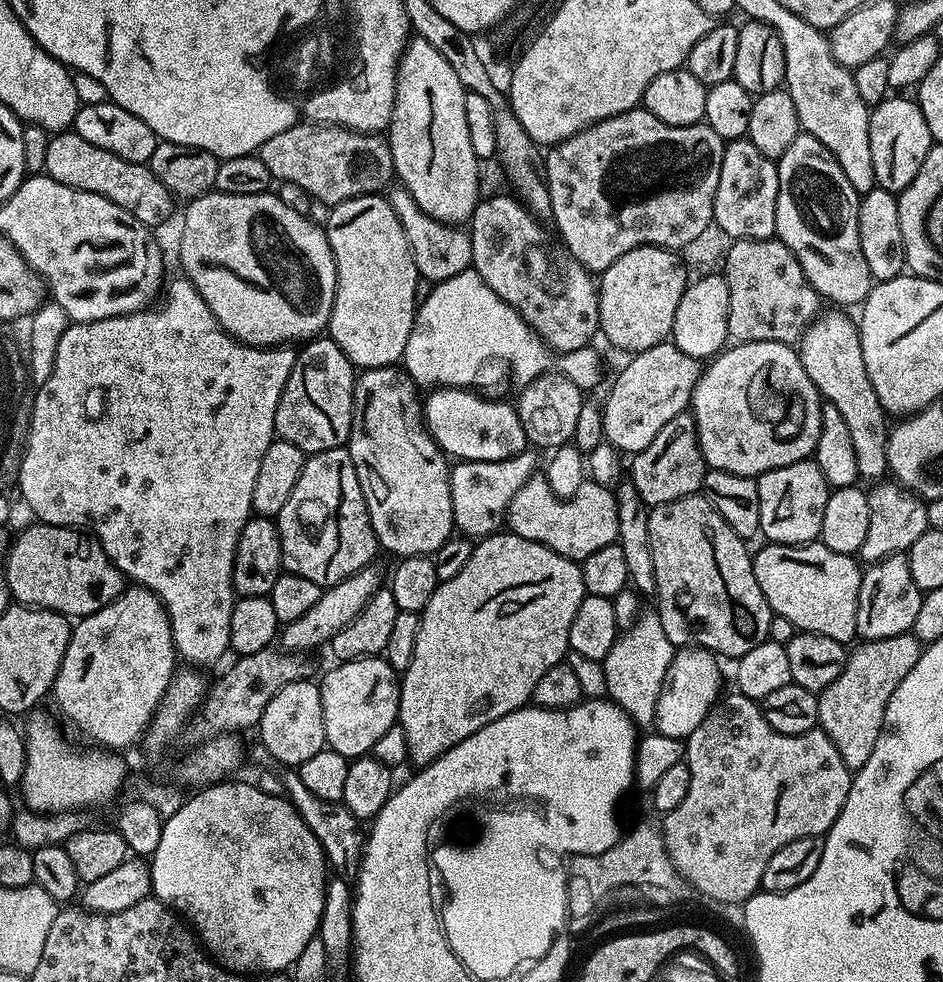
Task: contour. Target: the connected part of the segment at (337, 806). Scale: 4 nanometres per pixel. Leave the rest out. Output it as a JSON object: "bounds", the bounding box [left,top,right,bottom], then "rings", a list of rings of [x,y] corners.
{"bounds":[279,771,365,881],"rings":[[[281,771],[279,778],[284,783],[287,799],[291,800],[292,805],[298,810],[302,822],[310,826],[310,834],[318,838],[329,869],[343,880],[355,881],[360,872],[360,859],[364,853],[365,833],[362,831],[361,821],[357,820],[354,814],[350,814],[350,810],[343,802],[326,802],[326,798],[318,798],[318,794],[313,794],[302,782],[299,771]]]}

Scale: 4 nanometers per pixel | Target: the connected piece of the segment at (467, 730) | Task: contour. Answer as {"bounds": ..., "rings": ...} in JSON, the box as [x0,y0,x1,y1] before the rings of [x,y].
{"bounds":[398,530,585,766],"rings":[[[507,530],[498,531],[493,536],[483,537],[473,547],[466,566],[462,566],[462,570],[458,570],[458,574],[454,574],[454,578],[441,580],[434,590],[434,598],[430,598],[430,602],[426,602],[426,606],[418,614],[420,625],[418,626],[418,642],[414,642],[414,658],[410,662],[410,666],[399,677],[400,715],[398,722],[402,726],[402,730],[406,730],[406,750],[409,761],[413,765],[416,763],[416,766],[434,762],[442,754],[446,754],[446,750],[458,746],[458,742],[462,742],[466,738],[470,738],[470,734],[482,730],[482,726],[525,707],[531,701],[534,686],[538,686],[542,674],[546,674],[546,670],[550,670],[550,666],[561,663],[567,657],[570,651],[568,647],[570,622],[574,622],[574,614],[578,614],[578,606],[584,601],[585,595],[582,570],[577,561],[568,560],[538,542],[530,542]]]}

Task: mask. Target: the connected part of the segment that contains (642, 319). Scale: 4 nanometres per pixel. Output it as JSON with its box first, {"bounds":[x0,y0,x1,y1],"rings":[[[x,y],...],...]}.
{"bounds":[598,244,690,354],"rings":[[[647,244],[630,250],[614,262],[606,271],[599,273],[598,291],[600,294],[600,332],[616,348],[627,354],[650,350],[650,346],[665,343],[671,337],[674,326],[674,310],[682,302],[682,294],[690,283],[689,269],[679,251],[670,248],[655,248]]]}

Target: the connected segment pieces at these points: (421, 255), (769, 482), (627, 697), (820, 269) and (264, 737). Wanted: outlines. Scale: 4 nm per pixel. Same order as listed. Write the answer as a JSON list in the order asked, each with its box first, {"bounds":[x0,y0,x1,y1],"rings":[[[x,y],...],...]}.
[{"bounds":[386,186,472,282],"rings":[[[403,186],[389,187],[386,198],[390,206],[394,206],[394,214],[398,214],[402,230],[406,230],[406,242],[410,246],[416,274],[421,281],[439,282],[454,278],[454,274],[462,274],[472,268],[472,235],[463,227],[443,224],[438,218],[426,214],[426,210],[422,210],[422,206],[418,206],[418,202],[410,198]]]},{"bounds":[756,459,830,544],"rings":[[[815,459],[799,460],[790,466],[764,472],[756,480],[756,485],[760,507],[760,531],[765,541],[774,544],[811,544],[819,537],[822,530],[822,513],[826,510],[830,486]]]},{"bounds":[602,610,677,725],"rings":[[[656,610],[641,611],[634,624],[623,629],[617,635],[614,646],[610,646],[610,654],[606,654],[602,661],[608,687],[606,696],[632,719],[633,724],[651,725],[655,721],[659,695],[662,694],[667,671],[677,651],[677,645],[666,638],[666,630],[662,630],[660,614]]]},{"bounds":[776,134,873,306],"rings":[[[801,134],[794,138],[794,142],[790,142],[790,146],[786,149],[786,154],[782,154],[777,163],[778,170],[778,218],[776,219],[776,236],[783,244],[794,254],[794,258],[798,258],[798,266],[802,266],[802,270],[806,274],[806,278],[810,282],[810,286],[814,286],[816,293],[825,301],[833,300],[833,305],[844,306],[840,304],[856,304],[863,305],[864,299],[868,297],[868,292],[873,286],[873,278],[870,274],[870,266],[866,266],[866,257],[862,254],[862,242],[858,242],[858,206],[860,205],[861,195],[854,190],[846,175],[842,172],[842,166],[835,161],[831,151],[822,144],[818,138],[814,138],[807,134]]]},{"bounds":[258,679,324,766],"rings":[[[311,679],[282,686],[266,706],[258,725],[259,743],[270,750],[273,761],[280,766],[299,766],[306,758],[314,758],[324,747],[324,719],[320,685]]]}]

